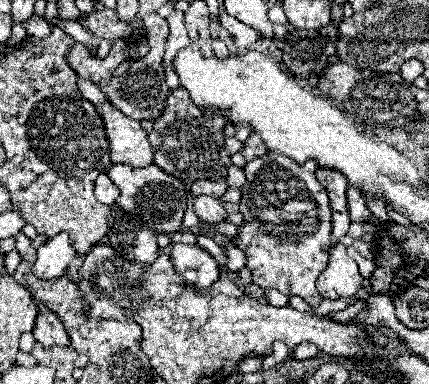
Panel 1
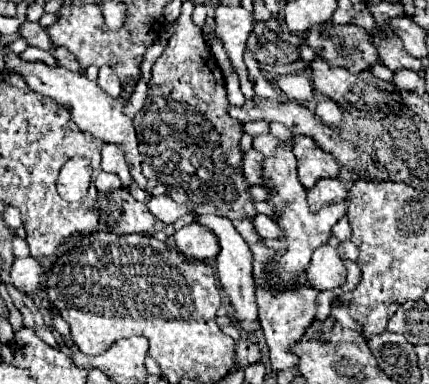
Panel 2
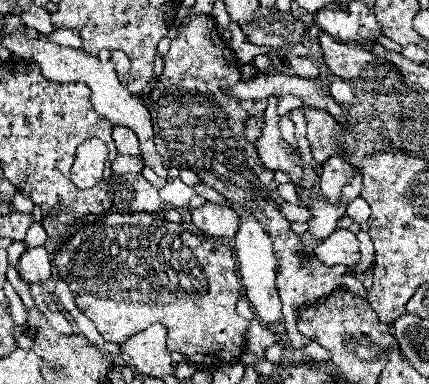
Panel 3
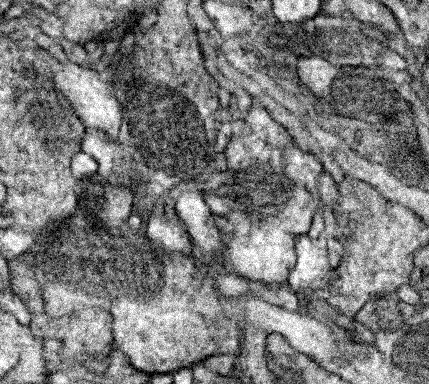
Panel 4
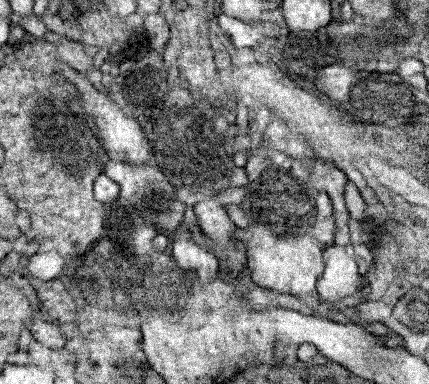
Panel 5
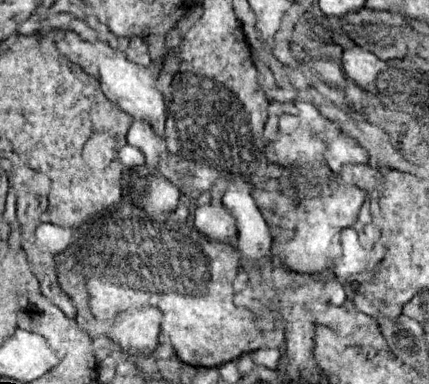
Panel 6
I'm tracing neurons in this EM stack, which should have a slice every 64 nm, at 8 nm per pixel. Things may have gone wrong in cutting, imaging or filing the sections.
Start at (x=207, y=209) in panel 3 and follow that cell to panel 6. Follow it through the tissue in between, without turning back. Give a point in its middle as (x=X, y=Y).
(x=216, y=222)

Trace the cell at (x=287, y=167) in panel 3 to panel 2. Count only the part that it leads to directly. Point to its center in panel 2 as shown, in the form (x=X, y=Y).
(x=252, y=161)

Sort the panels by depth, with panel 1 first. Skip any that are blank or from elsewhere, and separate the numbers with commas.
1, 5, 4, 6, 2, 3

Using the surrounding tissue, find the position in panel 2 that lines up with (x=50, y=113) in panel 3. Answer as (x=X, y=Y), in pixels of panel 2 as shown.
(x=37, y=127)

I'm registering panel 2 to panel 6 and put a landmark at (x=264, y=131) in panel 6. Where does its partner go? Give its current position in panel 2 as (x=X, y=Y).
(x=238, y=151)

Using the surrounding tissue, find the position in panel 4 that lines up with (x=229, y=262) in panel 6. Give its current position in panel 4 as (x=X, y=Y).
(x=183, y=268)

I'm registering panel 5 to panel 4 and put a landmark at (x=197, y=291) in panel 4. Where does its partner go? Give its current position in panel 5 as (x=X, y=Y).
(x=227, y=306)

